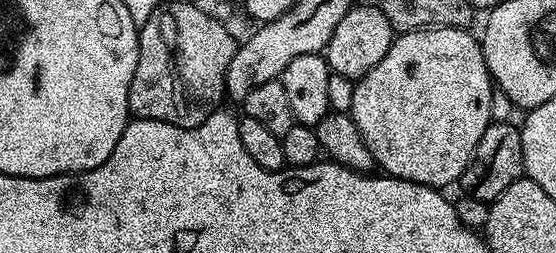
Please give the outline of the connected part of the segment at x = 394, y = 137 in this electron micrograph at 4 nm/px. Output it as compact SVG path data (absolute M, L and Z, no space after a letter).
M431 26L427 30L397 34L387 56L356 83L351 113L367 148L373 153L374 163L382 166L386 175L446 188L452 182L454 185L467 168L479 140L483 140L483 132L489 127L495 93L480 41L469 33L468 29L455 26Z

